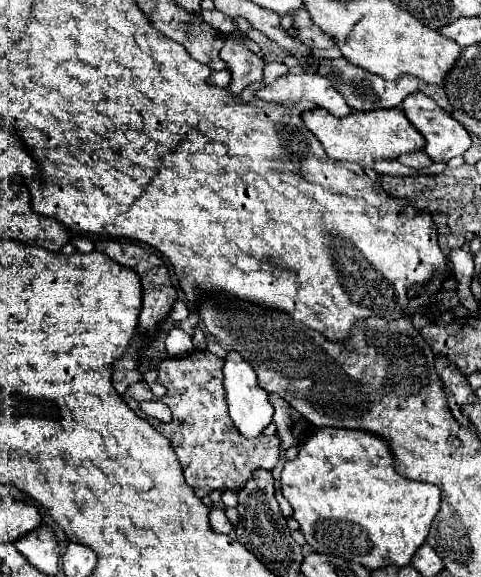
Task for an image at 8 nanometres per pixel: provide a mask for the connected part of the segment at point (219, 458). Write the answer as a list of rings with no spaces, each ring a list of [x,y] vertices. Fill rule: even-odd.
[[[193,351],[187,357],[167,357],[159,367],[159,377],[157,377],[157,383],[161,383],[167,389],[163,397],[155,397],[145,381],[131,385],[123,393],[125,403],[171,441],[171,447],[183,469],[185,483],[195,491],[197,497],[205,497],[213,489],[239,491],[251,479],[255,469],[271,471],[281,457],[279,439],[275,435],[245,439],[241,437],[241,433],[237,433],[227,411],[225,387],[223,387],[223,363],[225,363],[223,359],[215,357],[209,351]],[[145,399],[169,405],[169,409],[173,411],[173,421],[159,423],[155,419],[149,419],[139,409],[139,403]]]

